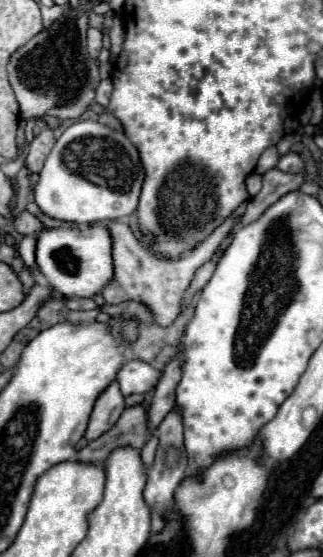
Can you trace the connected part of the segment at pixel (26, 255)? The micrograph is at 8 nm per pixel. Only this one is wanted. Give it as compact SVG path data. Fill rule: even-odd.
M25 236L19 242L19 256L25 262L25 266L35 272L37 270L37 262L35 262L35 246L37 246L37 238L35 236Z

